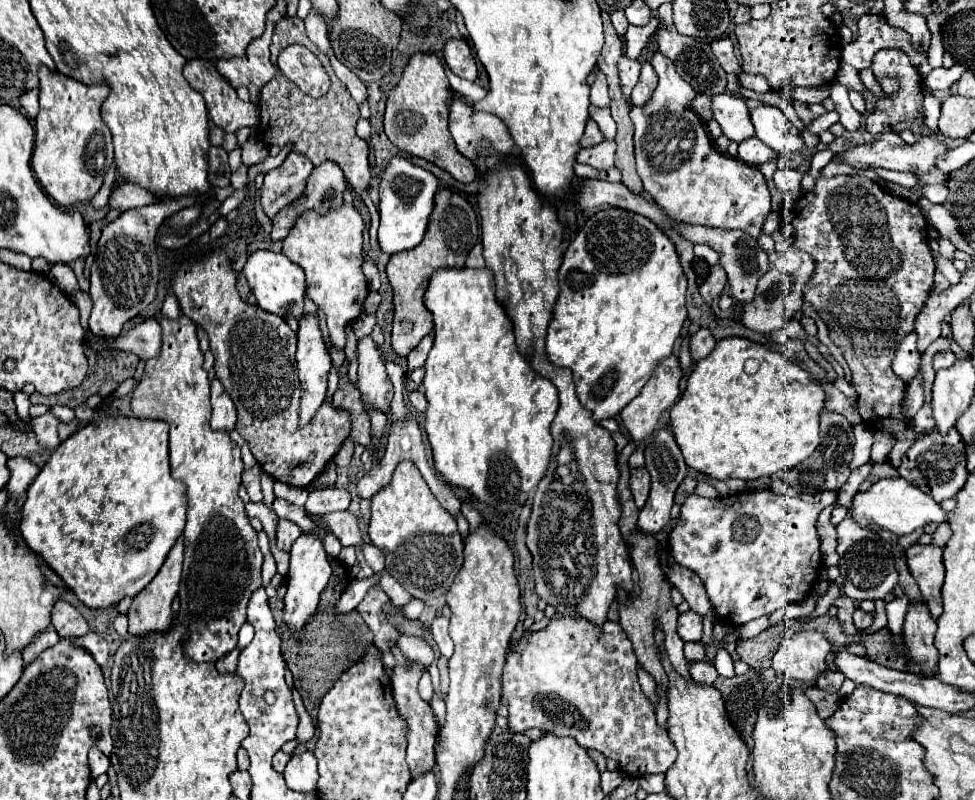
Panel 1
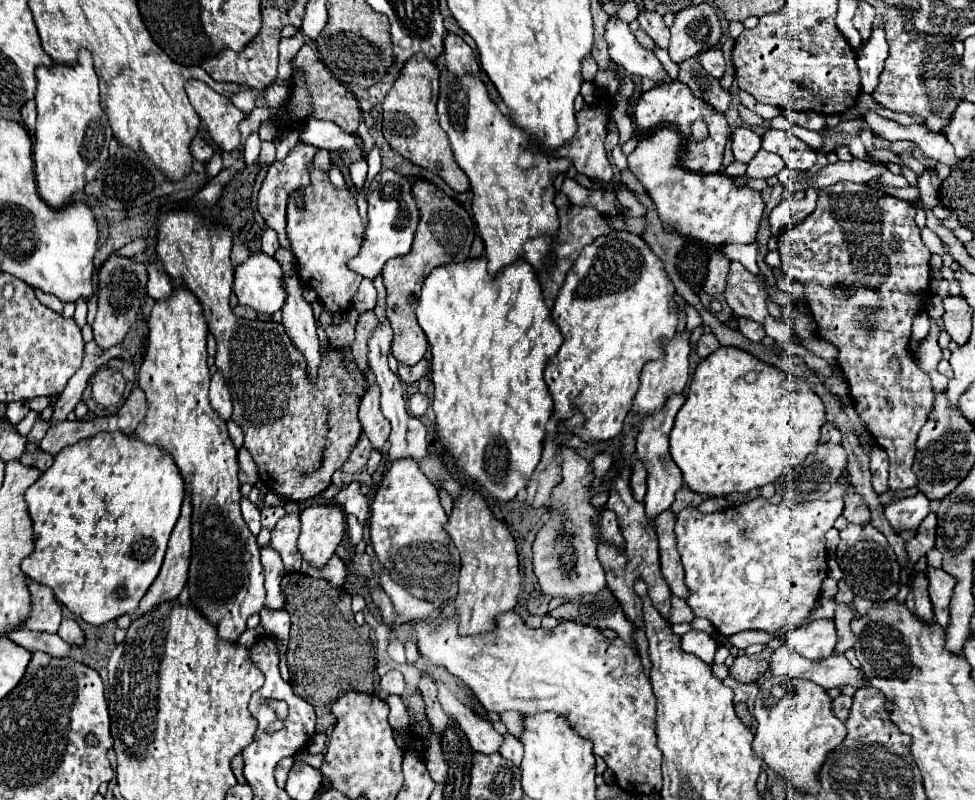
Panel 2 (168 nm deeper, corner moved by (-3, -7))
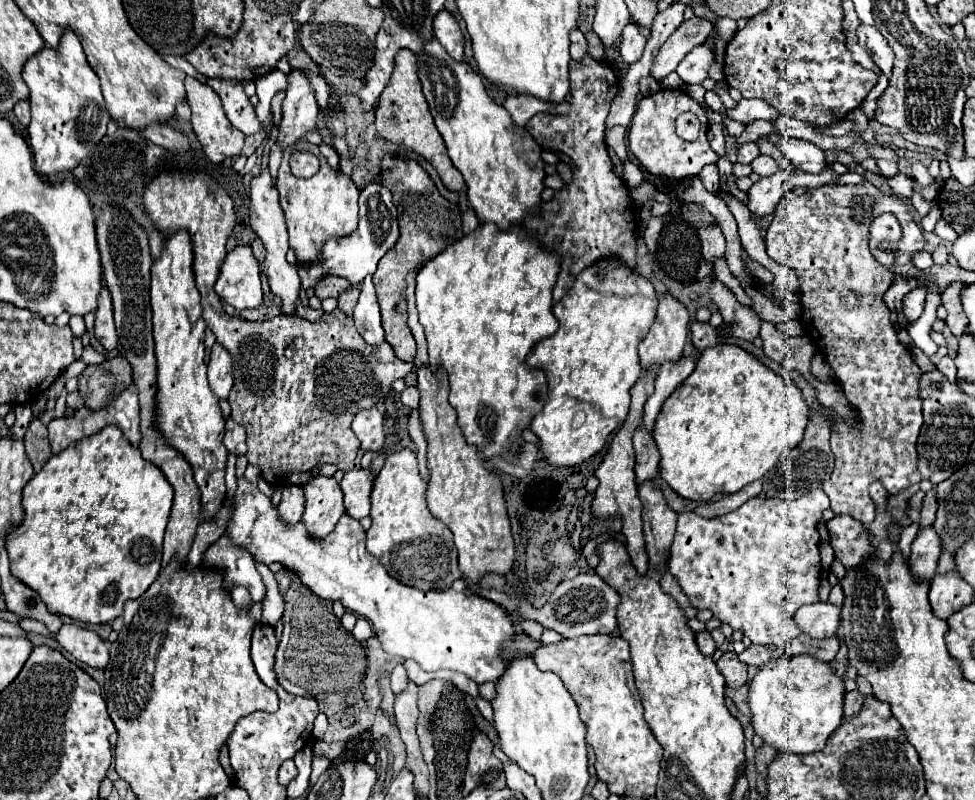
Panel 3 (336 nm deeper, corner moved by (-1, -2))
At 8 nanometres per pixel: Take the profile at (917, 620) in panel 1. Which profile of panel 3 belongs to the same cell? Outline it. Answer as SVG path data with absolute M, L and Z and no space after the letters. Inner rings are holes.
M922 527L912 541L912 555L910 555L910 569L918 577L934 577L938 557L942 553L940 535L930 527Z

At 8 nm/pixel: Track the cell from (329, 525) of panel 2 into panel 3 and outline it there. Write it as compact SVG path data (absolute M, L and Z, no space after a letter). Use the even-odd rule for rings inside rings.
M314 475L308 483L304 483L306 495L306 511L302 521L310 535L326 537L334 531L334 525L344 515L346 507L342 503L342 489L334 477Z

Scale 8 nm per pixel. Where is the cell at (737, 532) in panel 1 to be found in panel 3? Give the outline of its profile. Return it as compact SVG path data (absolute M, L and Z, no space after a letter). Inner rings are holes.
M822 489L798 497L798 501L786 499L748 499L736 511L722 517L704 519L690 513L678 515L676 535L670 547L668 571L678 579L682 591L688 595L696 609L712 609L714 617L728 623L732 629L740 629L750 637L752 645L774 645L774 657L782 657L788 643L802 631L794 623L794 613L802 605L818 603L820 585L820 535L816 529L822 511L830 507L830 499Z

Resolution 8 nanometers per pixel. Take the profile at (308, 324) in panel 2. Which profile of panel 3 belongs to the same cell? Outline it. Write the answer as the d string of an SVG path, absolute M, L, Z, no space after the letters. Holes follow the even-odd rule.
M260 171L256 177L252 177L250 183L250 227L252 231L260 237L266 249L266 259L262 263L262 273L268 277L268 285L274 295L282 299L282 313L294 315L294 305L300 299L300 277L296 265L290 265L286 261L286 251L288 251L288 231L286 231L286 221L284 213L280 209L280 197L276 189L276 181L272 179L270 171Z

